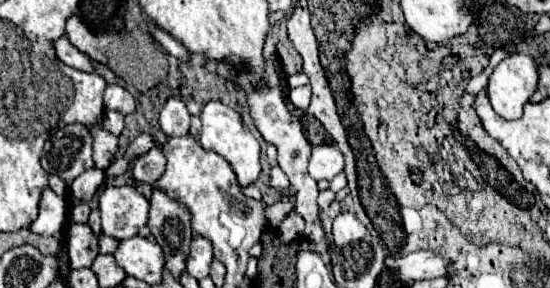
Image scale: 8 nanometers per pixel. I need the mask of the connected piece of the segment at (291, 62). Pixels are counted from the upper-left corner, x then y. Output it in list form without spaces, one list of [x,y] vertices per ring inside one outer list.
[[[281,25],[281,29],[279,29],[277,53],[279,53],[279,57],[281,57],[283,71],[285,71],[287,75],[295,75],[295,73],[299,73],[299,71],[301,71],[301,65],[303,65],[301,55],[299,55],[299,53],[297,53],[297,49],[293,47],[293,43],[289,41],[289,37],[287,37],[287,33],[285,33],[285,27],[283,27],[283,25]]]

